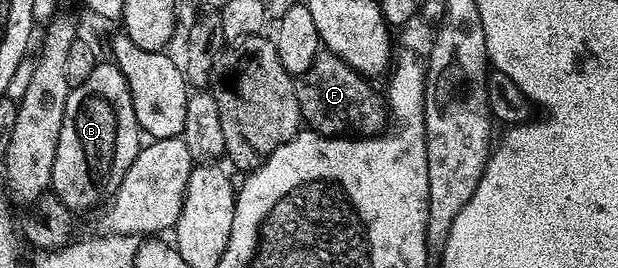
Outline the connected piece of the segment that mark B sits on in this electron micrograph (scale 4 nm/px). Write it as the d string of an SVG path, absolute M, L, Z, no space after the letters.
M97 62L94 73L69 90L62 133L58 133L51 190L73 213L88 211L99 203L107 204L140 151L140 136L142 130L135 119L126 77L115 62Z

